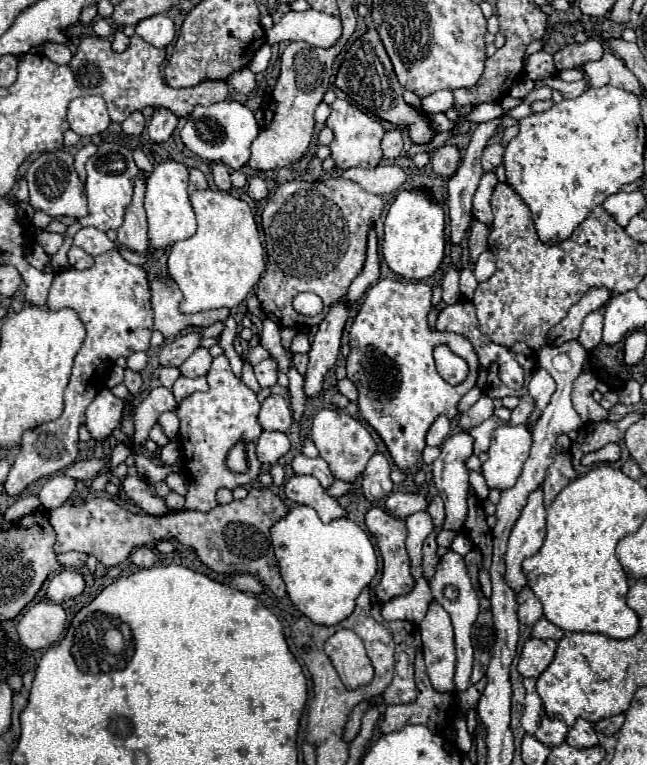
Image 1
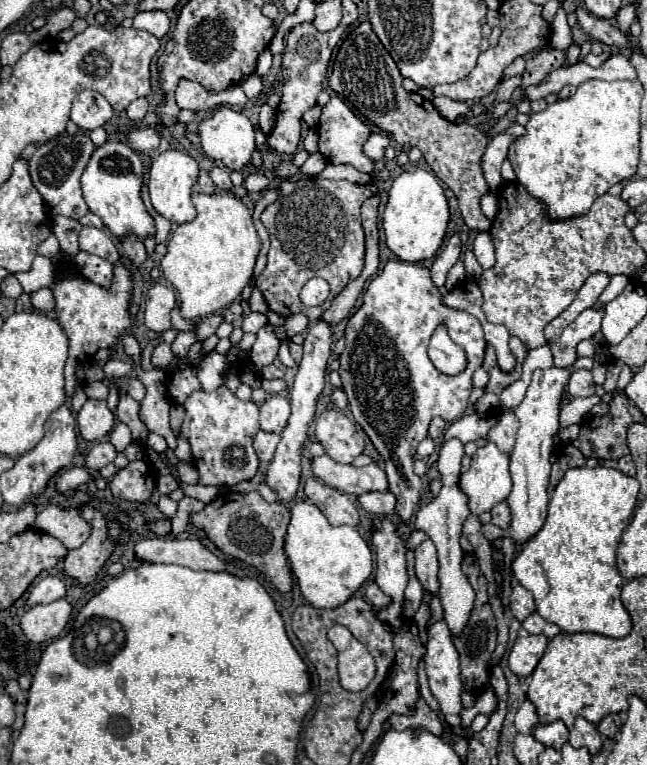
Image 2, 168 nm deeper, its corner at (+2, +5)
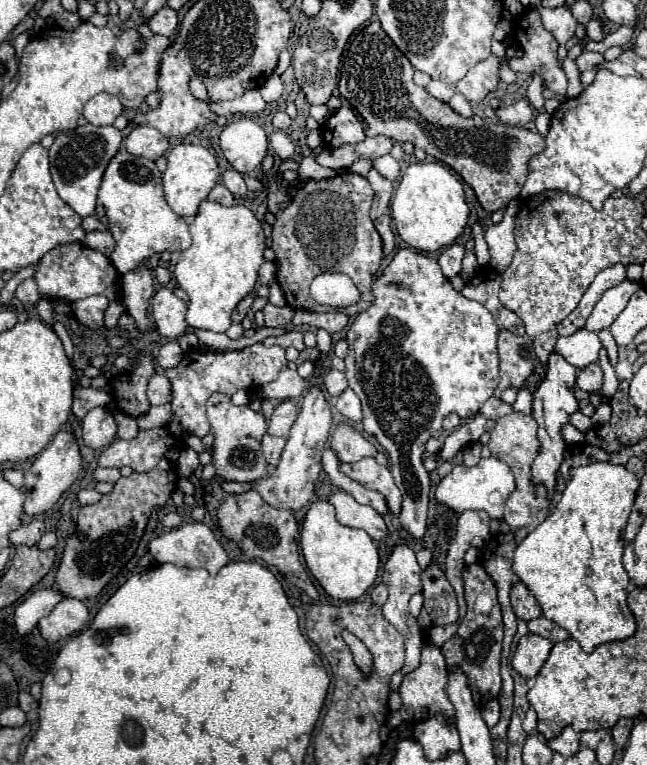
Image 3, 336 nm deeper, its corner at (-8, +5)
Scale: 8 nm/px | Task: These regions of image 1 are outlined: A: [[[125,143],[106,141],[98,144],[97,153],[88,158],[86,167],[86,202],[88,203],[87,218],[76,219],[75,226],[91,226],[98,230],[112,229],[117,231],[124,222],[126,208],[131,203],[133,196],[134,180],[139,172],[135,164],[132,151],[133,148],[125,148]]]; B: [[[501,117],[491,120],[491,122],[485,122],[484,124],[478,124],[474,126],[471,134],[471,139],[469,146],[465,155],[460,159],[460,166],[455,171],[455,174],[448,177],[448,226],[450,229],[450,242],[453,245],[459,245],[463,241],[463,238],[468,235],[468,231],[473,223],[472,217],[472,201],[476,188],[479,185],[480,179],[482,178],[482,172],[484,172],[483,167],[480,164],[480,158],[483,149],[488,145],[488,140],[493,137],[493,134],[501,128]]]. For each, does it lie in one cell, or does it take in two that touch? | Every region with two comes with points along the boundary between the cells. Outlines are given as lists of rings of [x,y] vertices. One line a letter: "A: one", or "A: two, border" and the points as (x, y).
A: one
B: one

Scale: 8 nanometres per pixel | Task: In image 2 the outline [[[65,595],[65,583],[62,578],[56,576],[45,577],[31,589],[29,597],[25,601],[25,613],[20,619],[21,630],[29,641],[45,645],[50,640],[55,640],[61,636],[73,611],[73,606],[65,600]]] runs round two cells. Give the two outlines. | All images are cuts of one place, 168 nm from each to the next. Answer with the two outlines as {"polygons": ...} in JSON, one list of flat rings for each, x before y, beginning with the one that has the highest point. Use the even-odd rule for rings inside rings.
{"polygons":[[[47,576,31,589,25,606,31,608,37,605,48,605,48,603,64,598,65,595,66,586,62,578]],[[65,598,48,603,48,605,26,608,20,619,21,630,29,641,45,645,50,640,61,636,72,611,73,606]]]}

